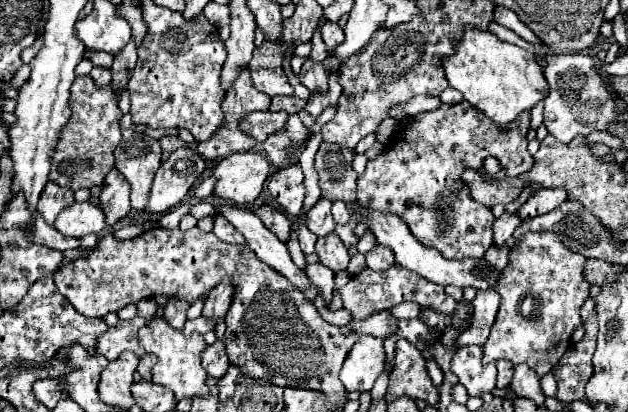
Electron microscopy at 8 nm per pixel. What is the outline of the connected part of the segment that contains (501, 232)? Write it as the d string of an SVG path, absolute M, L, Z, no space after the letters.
M505 212L503 216L499 216L493 224L493 232L495 232L495 244L497 248L505 246L507 240L511 238L511 234L515 232L515 228L521 224L521 218L517 218L515 214L509 214Z

